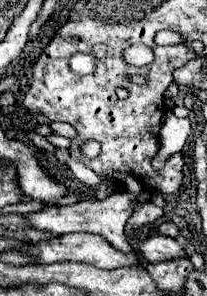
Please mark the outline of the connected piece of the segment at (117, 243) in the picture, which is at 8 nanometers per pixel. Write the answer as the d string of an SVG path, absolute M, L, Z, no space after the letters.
M117 191L117 193L109 195L103 201L99 201L99 199L83 199L83 201L75 203L75 205L67 205L67 207L45 207L43 211L25 215L25 219L27 219L29 227L39 229L39 231L49 231L53 235L63 235L63 233L73 233L73 231L99 233L115 249L119 249L123 253L131 253L133 247L127 243L125 233L123 233L123 227L125 227L129 215L133 213L133 207L135 207L137 201L139 201L137 195L133 195L129 191Z

